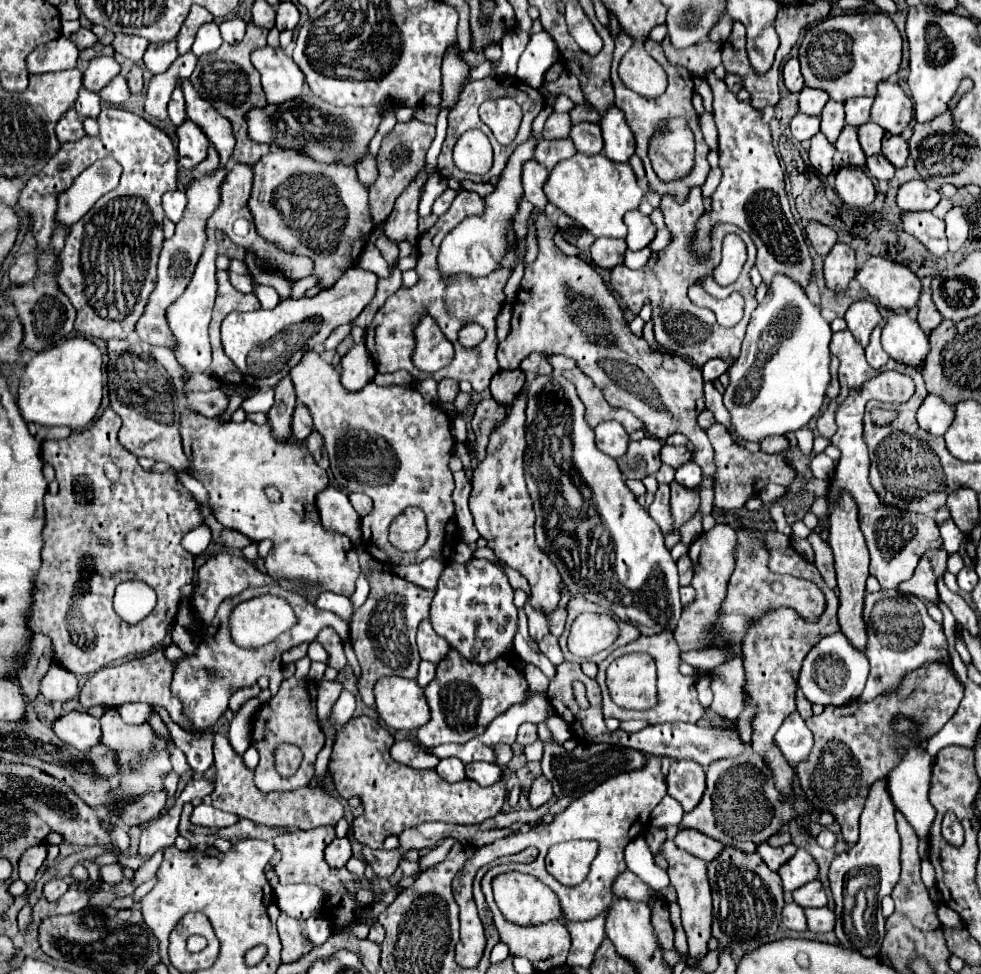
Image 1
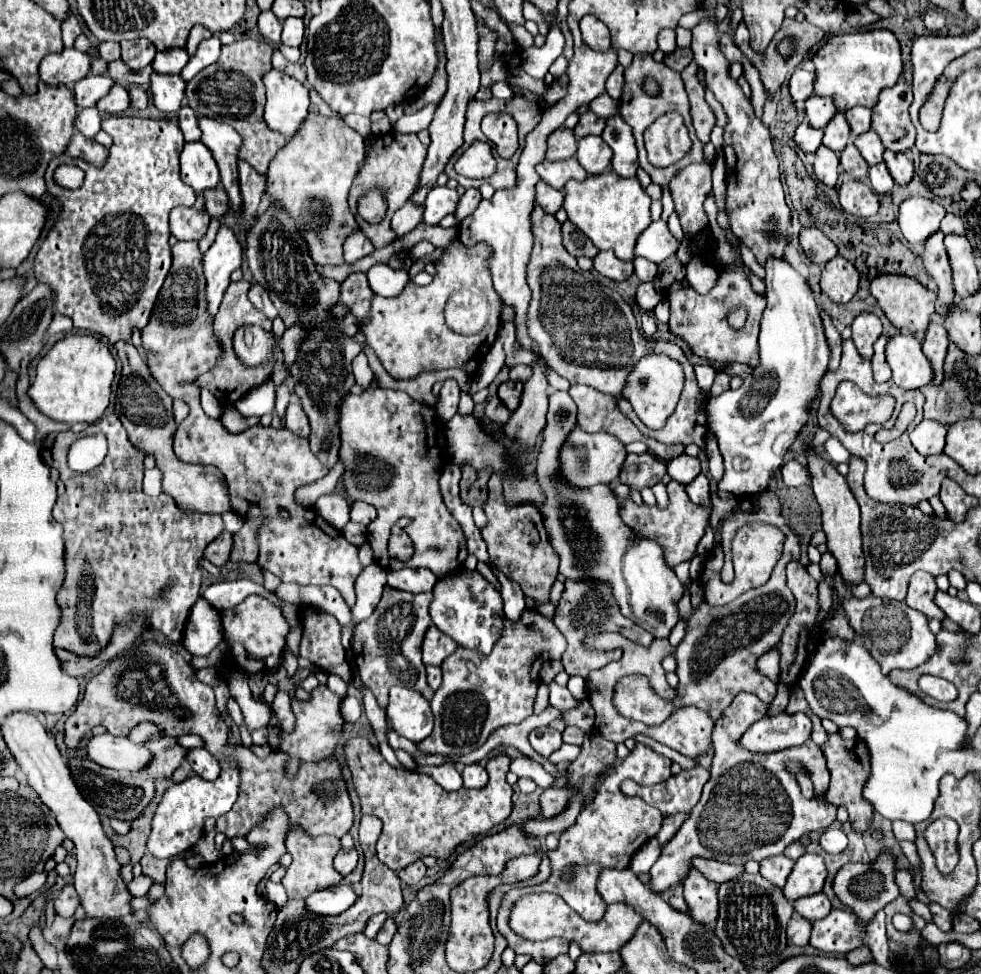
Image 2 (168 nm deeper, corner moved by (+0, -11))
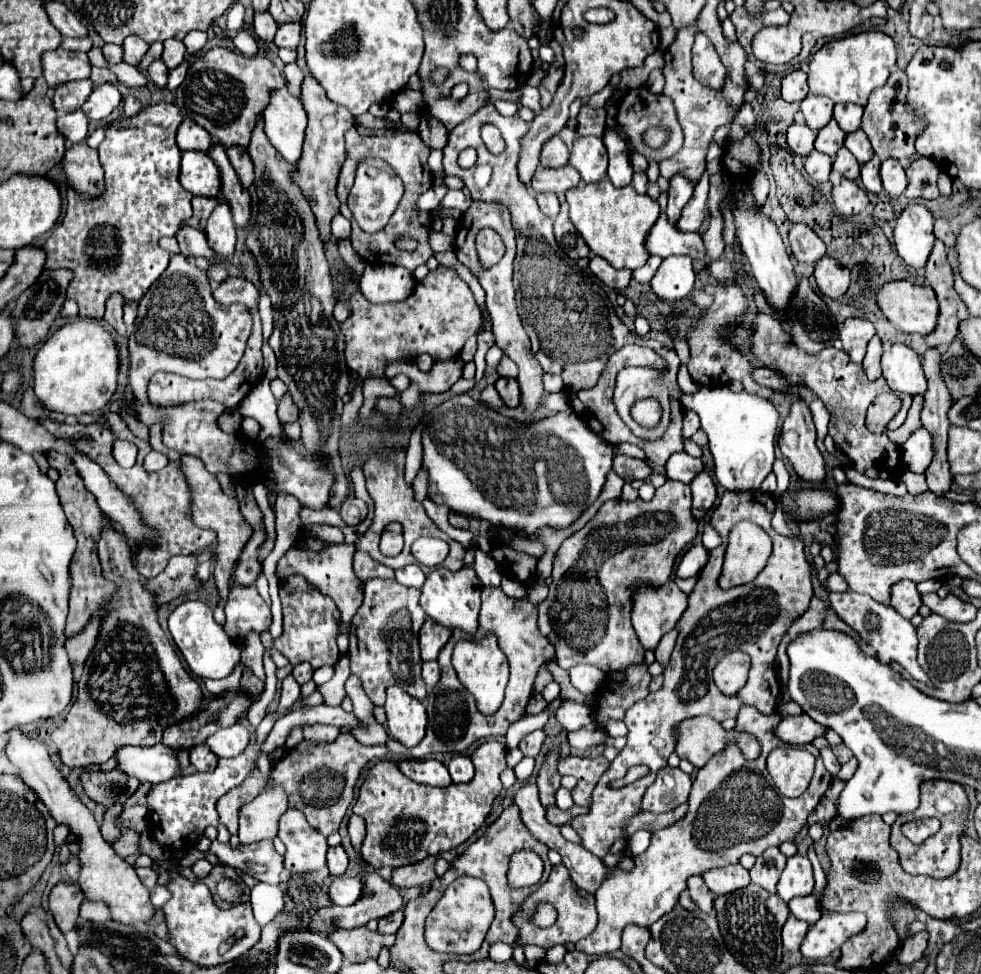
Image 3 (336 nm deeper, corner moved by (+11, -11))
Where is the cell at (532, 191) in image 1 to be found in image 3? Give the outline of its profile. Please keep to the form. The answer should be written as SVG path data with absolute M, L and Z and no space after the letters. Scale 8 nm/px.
M537 193L535 199L537 199L537 203L539 203L539 209L541 209L545 215L549 215L551 219L557 217L557 213L559 213L559 199L557 199L557 195Z

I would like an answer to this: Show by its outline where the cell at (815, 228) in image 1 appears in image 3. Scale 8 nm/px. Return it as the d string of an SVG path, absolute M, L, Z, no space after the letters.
M793 225L789 231L789 245L797 261L817 263L825 257L825 243L807 225Z

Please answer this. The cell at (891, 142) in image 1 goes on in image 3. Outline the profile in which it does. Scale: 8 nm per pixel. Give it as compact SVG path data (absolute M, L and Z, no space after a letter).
M885 159L881 163L881 179L883 179L883 189L889 193L889 197L899 197L907 187L905 169L897 159Z

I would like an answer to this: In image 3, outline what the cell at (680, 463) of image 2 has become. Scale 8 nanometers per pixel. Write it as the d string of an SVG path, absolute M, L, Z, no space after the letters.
M673 453L665 465L667 479L675 479L681 483L691 483L701 471L703 471L701 459L689 457L687 453Z

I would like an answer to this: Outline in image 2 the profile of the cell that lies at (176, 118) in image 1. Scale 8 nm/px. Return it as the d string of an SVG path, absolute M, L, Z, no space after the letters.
M182 107L178 115L180 115L180 129L184 133L184 139L186 141L198 141L200 139L200 127L196 123L198 115L190 107Z

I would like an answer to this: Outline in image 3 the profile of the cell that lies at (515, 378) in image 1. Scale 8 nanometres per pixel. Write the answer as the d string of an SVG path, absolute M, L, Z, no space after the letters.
M501 377L497 383L495 383L495 389L499 393L499 397L503 399L503 403L507 407L517 407L519 405L519 383L515 379L507 379L507 377Z

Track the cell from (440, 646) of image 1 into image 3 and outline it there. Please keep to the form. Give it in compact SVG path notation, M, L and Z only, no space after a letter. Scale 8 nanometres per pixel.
M425 619L421 631L419 631L419 647L421 647L421 659L423 661L435 661L439 651L449 641L451 631L447 627L441 627L433 623L431 619Z

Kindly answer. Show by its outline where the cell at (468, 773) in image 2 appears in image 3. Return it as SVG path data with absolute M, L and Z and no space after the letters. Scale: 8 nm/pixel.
M455 755L447 765L453 783L467 783L473 779L473 763L467 755Z

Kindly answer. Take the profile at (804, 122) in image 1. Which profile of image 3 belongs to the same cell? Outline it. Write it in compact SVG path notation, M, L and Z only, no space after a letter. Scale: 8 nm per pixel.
M793 123L787 129L787 145L791 147L791 151L795 155L809 155L809 151L813 151L813 141L815 141L815 131L805 127L805 125L797 125Z

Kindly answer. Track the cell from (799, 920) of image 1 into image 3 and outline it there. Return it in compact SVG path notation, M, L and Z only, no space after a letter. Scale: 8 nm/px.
M789 915L787 923L783 925L783 933L781 933L783 935L783 947L787 951L797 951L801 947L801 941L803 941L807 929L809 929L809 925L805 921L799 921L793 915Z

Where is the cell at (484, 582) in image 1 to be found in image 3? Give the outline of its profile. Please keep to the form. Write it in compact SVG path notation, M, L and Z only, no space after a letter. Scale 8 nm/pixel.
M445 567L435 569L421 587L421 607L435 623L447 629L461 629L467 635L475 635L479 629L479 605L481 605L481 581L471 567L449 571Z

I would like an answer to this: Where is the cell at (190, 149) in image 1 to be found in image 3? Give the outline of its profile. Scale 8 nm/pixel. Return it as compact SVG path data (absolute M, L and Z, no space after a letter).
M183 151L179 181L191 195L217 197L221 187L219 171L213 159L201 151Z

